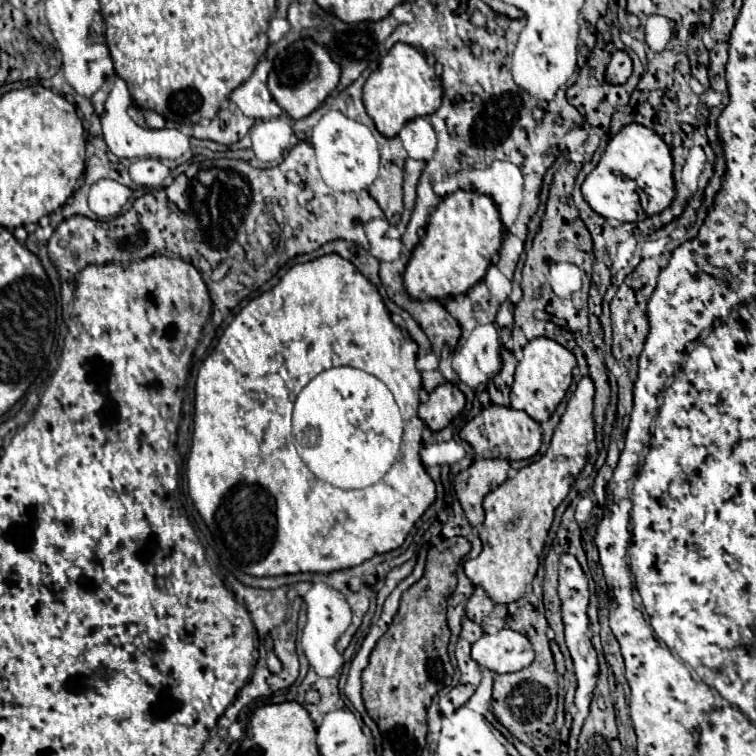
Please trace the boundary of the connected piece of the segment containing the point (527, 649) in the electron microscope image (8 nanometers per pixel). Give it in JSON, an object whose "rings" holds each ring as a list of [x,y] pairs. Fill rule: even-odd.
{"rings":[[[500,629],[496,635],[482,635],[472,645],[472,659],[494,673],[512,673],[534,661],[534,649],[526,635]]]}

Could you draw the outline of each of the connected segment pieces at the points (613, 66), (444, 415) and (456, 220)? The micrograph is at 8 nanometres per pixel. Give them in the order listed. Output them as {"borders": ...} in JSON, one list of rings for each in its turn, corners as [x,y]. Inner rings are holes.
{"borders":[[[[616,51],[606,67],[606,77],[610,83],[624,83],[632,73],[632,59],[626,51]]],[[[454,383],[438,385],[426,403],[420,405],[418,417],[432,429],[440,431],[446,427],[462,409],[464,409],[464,393]]],[[[458,189],[432,211],[424,239],[412,251],[406,265],[404,287],[414,299],[442,299],[466,293],[484,279],[492,257],[502,245],[502,219],[490,195],[474,189]]]]}

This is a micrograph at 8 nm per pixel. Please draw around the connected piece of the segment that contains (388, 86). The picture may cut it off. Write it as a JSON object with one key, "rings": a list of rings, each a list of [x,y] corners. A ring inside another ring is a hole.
{"rings":[[[396,43],[388,51],[388,55],[380,61],[378,69],[372,71],[364,85],[366,111],[374,119],[376,129],[388,137],[398,135],[406,121],[422,115],[432,115],[434,111],[438,111],[442,95],[444,95],[442,79],[438,79],[434,65],[428,61],[426,53],[406,43]]]}

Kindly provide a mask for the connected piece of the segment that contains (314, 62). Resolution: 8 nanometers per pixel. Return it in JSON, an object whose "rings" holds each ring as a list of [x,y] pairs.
{"rings":[[[304,37],[278,53],[278,57],[274,59],[274,67],[268,75],[268,89],[276,103],[292,119],[304,119],[324,103],[324,99],[336,89],[338,81],[340,65],[328,55],[328,49],[320,47],[320,43],[316,43],[314,39]]]}

